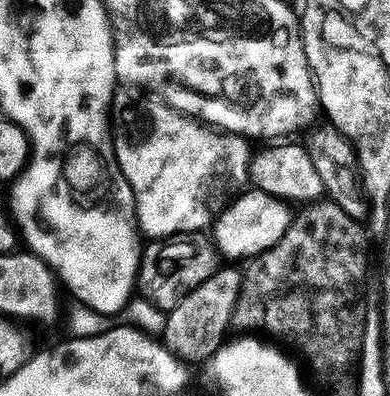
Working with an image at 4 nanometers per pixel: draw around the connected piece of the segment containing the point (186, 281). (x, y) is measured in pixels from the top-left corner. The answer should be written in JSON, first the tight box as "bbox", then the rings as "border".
{"bbox":[136,234,219,314],"border":[[[181,234],[172,238],[153,238],[144,245],[141,253],[141,265],[137,267],[136,291],[166,314],[175,306],[179,306],[179,302],[187,294],[191,294],[191,290],[195,290],[203,282],[207,282],[207,278],[211,278],[211,274],[216,272],[219,267],[219,254],[212,239],[193,239],[197,238],[186,238]]]}

